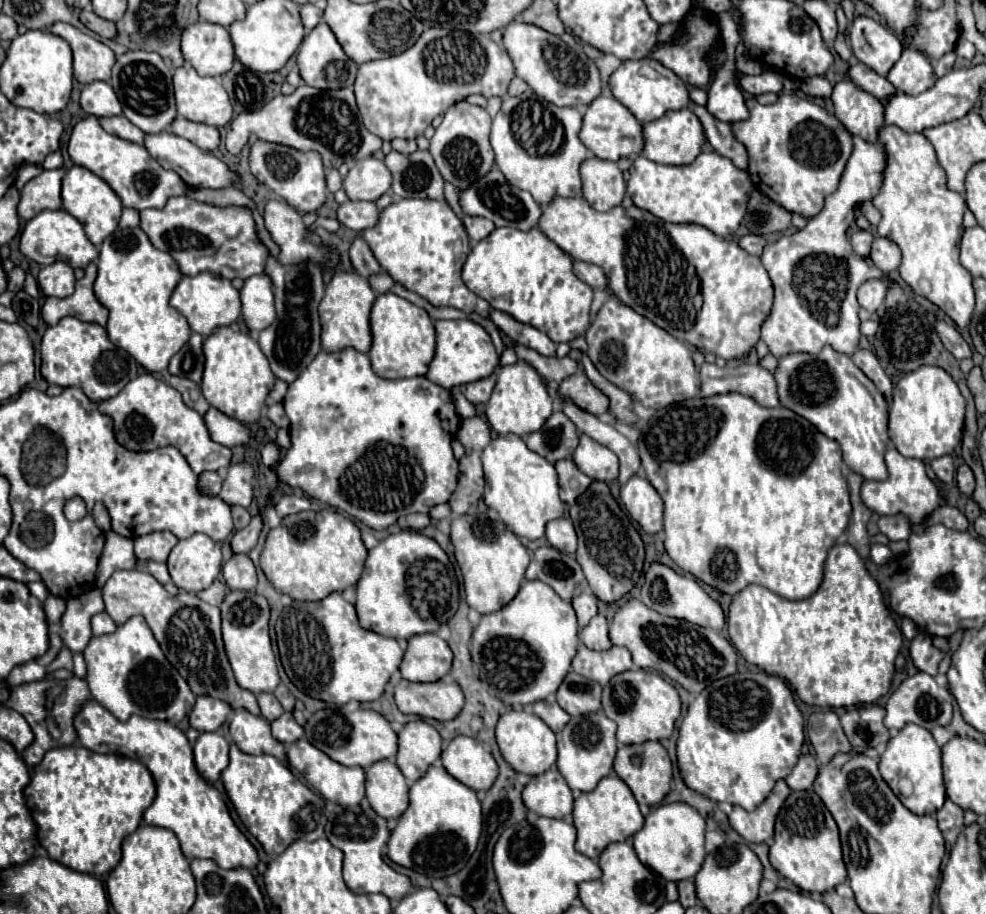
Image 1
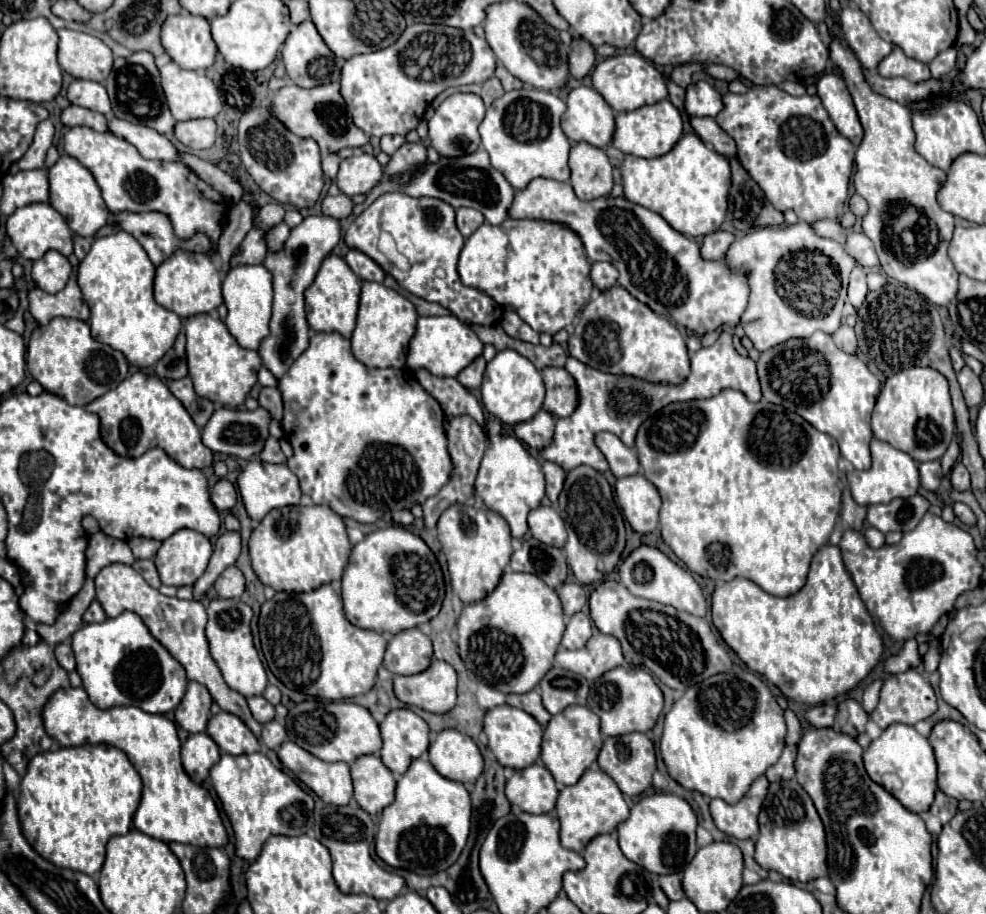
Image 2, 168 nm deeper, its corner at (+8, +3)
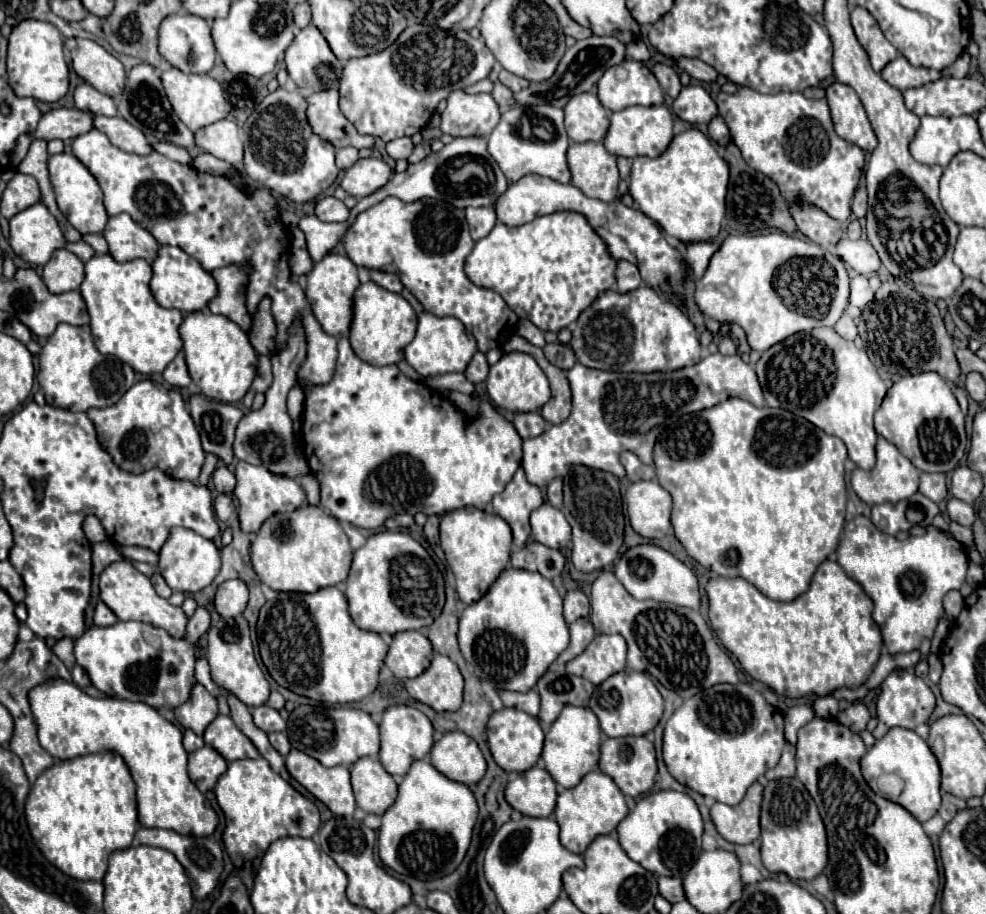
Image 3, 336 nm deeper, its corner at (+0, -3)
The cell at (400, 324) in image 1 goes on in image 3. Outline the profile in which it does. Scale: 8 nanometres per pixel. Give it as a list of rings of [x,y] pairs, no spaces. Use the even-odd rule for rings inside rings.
[[[371,280],[361,284],[353,298],[353,322],[351,322],[351,346],[355,354],[371,366],[399,364],[405,358],[405,346],[417,332],[417,314],[411,304],[395,292],[373,284]]]

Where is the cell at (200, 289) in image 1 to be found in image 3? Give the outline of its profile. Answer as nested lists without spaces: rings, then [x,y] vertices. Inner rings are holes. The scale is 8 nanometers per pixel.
[[[161,246],[157,260],[153,262],[151,292],[163,308],[177,308],[185,314],[191,314],[191,312],[199,312],[207,308],[209,302],[217,296],[219,288],[217,288],[215,278],[207,270],[203,270],[203,266],[195,258],[185,254],[181,248]]]

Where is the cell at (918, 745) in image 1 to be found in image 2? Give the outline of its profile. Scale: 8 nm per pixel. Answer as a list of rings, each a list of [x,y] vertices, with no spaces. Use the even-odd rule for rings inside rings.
[[[891,724],[883,730],[883,734],[869,744],[863,752],[863,764],[869,778],[877,784],[883,784],[885,774],[897,774],[901,778],[899,790],[889,790],[907,810],[921,814],[929,810],[935,790],[937,790],[937,764],[933,756],[933,748],[925,736],[921,736],[913,726],[907,724]]]

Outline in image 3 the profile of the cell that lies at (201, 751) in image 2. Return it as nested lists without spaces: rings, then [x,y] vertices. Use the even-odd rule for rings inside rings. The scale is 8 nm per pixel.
[[[207,744],[189,754],[189,778],[203,794],[215,788],[219,776],[225,770],[227,770],[227,760]]]

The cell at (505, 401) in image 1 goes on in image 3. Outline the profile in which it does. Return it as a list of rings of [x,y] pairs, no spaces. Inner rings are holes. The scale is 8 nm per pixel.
[[[523,352],[503,354],[501,360],[491,366],[489,378],[487,378],[487,394],[495,408],[511,414],[537,412],[543,408],[543,404],[551,400],[551,388],[549,388],[547,376],[539,368],[539,364],[529,354],[523,354]]]

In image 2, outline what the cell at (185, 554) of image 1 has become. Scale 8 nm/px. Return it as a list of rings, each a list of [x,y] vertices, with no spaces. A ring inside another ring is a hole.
[[[189,528],[177,530],[177,534],[161,542],[155,556],[161,582],[175,588],[193,586],[203,576],[211,552],[211,542],[203,534]]]

